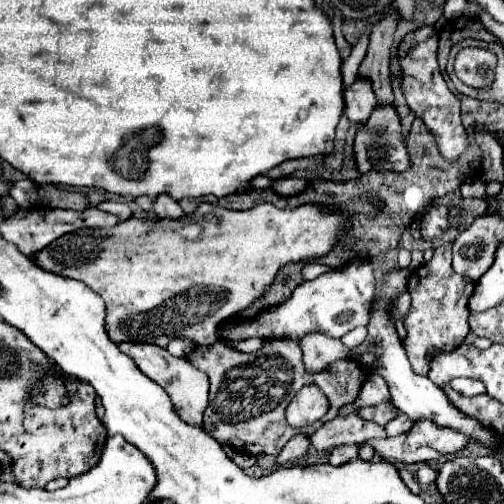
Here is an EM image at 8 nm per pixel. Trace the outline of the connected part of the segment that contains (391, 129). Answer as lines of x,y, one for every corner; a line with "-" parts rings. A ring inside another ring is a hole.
375,108
371,118
361,126
355,138
355,156
357,156
357,166
359,172
365,174
371,168
377,170
393,170
393,172
403,172
409,168
409,154
405,146
405,138
401,136
401,124
395,108

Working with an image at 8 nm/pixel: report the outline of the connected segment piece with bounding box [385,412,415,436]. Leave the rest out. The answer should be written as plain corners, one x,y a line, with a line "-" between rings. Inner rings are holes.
401,412
397,414
397,418
393,418
387,426
385,426
385,430
387,430
387,434
389,436
399,436
399,434
405,434
405,432
409,432
411,428
413,428
413,420
409,420
407,416
403,416

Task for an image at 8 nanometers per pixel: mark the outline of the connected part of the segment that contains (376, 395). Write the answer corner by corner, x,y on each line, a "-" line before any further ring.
369,374
357,400
353,404
341,408
338,415
345,416
357,410
359,406
361,408
363,406
375,406
375,404
387,402
387,400
389,400
389,392
387,392
387,384
383,382
383,378
379,378
377,374

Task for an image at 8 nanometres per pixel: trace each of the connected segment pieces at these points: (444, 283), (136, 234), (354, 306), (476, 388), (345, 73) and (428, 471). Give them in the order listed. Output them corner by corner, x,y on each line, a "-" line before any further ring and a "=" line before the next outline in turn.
441,244
439,248
435,248
431,262
423,264
421,268
417,268
411,274
407,290
413,296
413,302
411,302
411,310
409,310
407,318
403,320
405,330
407,330
407,338
403,340
403,346
407,350
411,366
425,368
425,376
429,372
427,356
433,350
443,350
443,352
455,350
467,338
467,334
469,334
467,302
469,302
469,296
473,294
473,288
475,286
467,278
453,272
451,244
=
201,204
197,212
187,218
187,224
201,226
201,234
195,240
179,234
177,220
129,218
113,228
85,228
53,240
47,248
39,250
33,260
43,270
81,280
103,296
107,310
105,330
115,344
147,342
165,348
173,338
189,338
195,344
215,344
219,340
219,322
225,322
239,310
251,306
251,302
271,286
279,268
289,262
327,254
337,242
337,232
345,228
345,216
341,212
319,210
319,206
311,204
303,204
295,210
261,204
243,212
=
367,258
351,260
341,268
333,268
315,280
301,282
291,298
283,306
275,306
275,310
263,310
259,318
251,318
251,322
239,322
239,326
227,326
227,330
219,330
219,336
225,340
245,340
257,336
261,340
267,338
301,338
309,332
323,332
331,338
341,338
355,326
367,326
369,310
375,298
375,276
371,262
=
455,378
455,380
451,380
451,388
463,396
485,394
485,384
479,380
471,380
471,378
=
365,31
359,38
357,44
353,46
351,55
342,61
341,74
343,85
350,86
358,77
358,68
366,54
369,45
370,31
=
422,464
416,473
417,480
421,486
427,486
427,484
435,482
437,475
437,470
433,470
426,464

